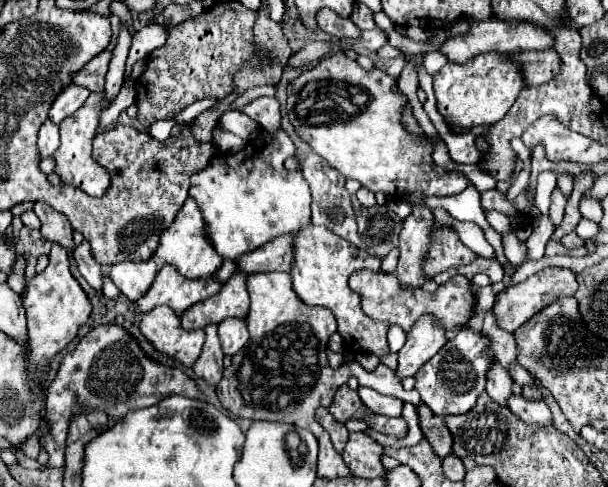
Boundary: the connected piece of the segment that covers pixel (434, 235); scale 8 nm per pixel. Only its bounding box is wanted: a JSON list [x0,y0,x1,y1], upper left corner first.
[424,225,476,277]

